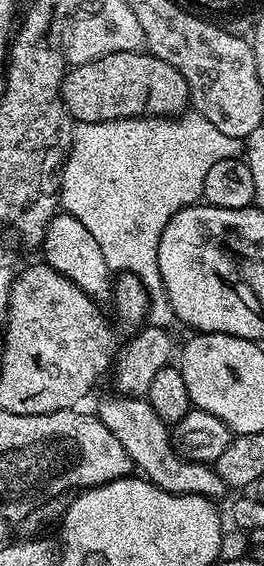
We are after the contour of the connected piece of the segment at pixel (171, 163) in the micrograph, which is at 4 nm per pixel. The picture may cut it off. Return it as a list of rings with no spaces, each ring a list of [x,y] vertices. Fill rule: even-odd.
[[[195,111],[185,112],[179,119],[176,117],[127,117],[102,123],[79,123],[72,130],[72,149],[68,152],[68,160],[64,162],[64,172],[60,174],[60,204],[63,212],[74,215],[74,219],[78,219],[78,223],[82,223],[82,227],[86,227],[90,235],[94,235],[98,247],[102,247],[102,256],[106,258],[109,269],[117,274],[133,273],[145,285],[153,310],[165,308],[166,305],[164,284],[158,271],[158,243],[162,239],[162,231],[166,231],[166,223],[170,223],[173,215],[188,205],[188,141],[228,141],[230,135],[220,137],[222,131],[216,133],[216,130],[218,127],[214,127],[210,119],[206,119]]]

